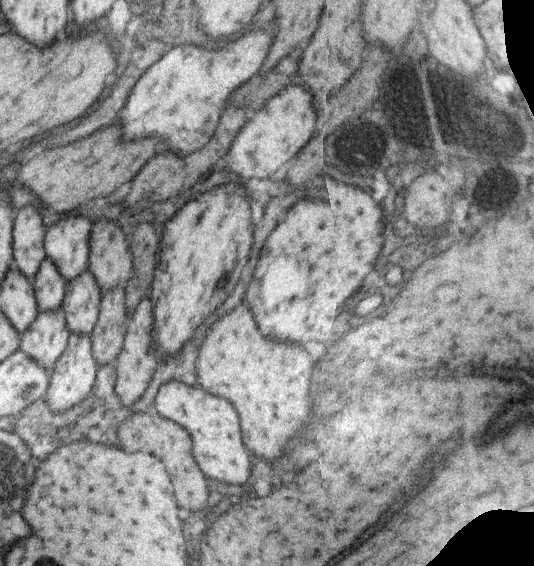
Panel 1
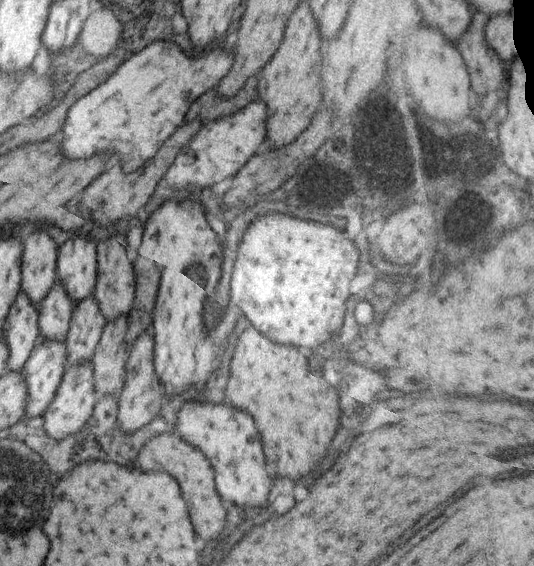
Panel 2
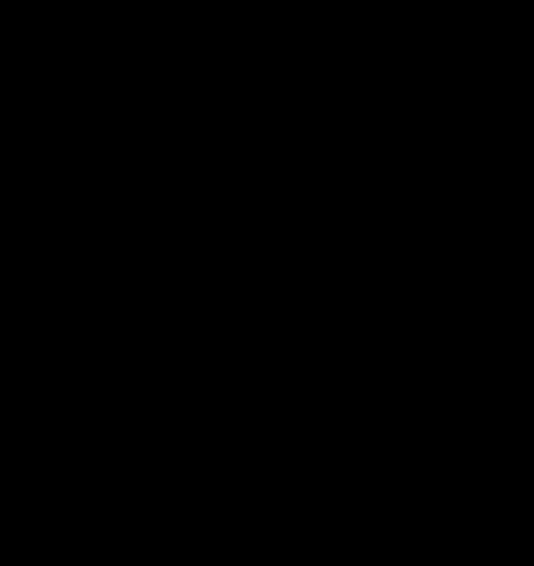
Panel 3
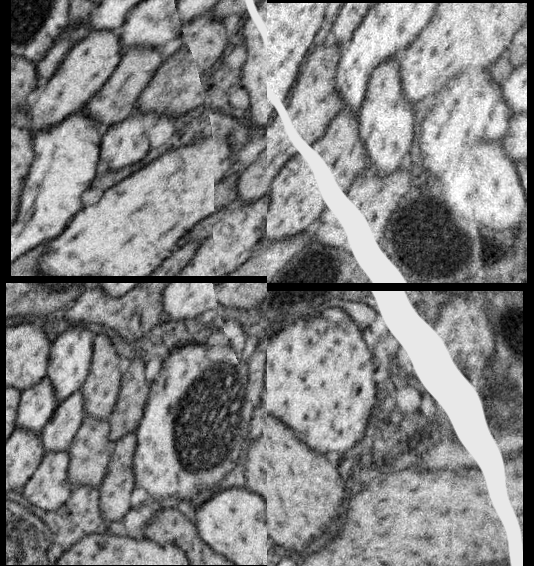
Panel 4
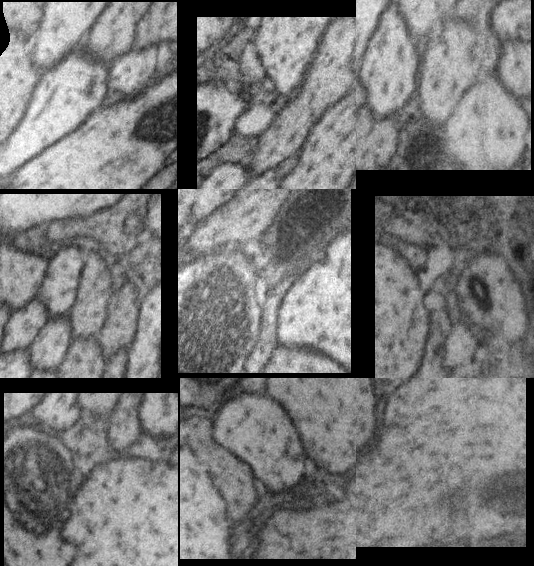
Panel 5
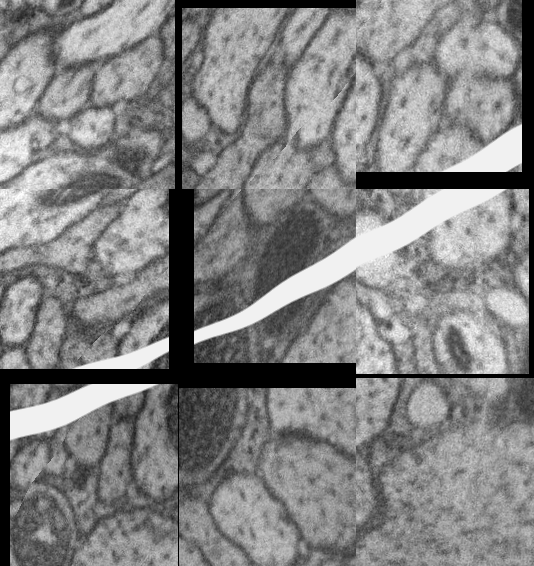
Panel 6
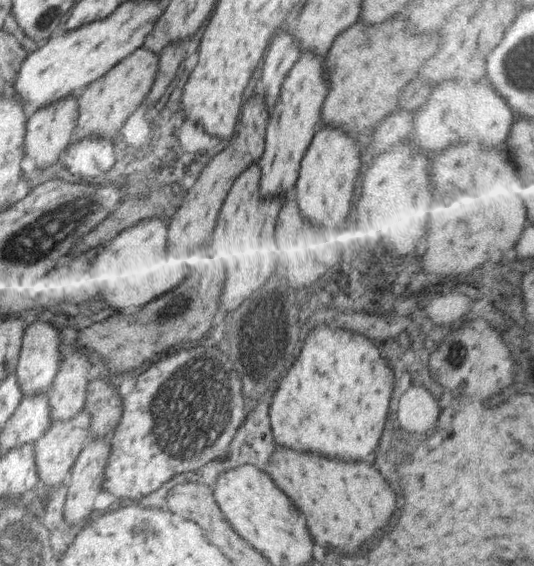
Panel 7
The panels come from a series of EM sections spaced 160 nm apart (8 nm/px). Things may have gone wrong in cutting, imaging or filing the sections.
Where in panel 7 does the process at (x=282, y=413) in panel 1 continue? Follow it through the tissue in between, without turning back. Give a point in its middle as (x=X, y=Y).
(x=344, y=503)

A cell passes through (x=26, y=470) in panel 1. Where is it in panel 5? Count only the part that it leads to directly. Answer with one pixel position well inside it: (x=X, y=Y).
(x=34, y=479)

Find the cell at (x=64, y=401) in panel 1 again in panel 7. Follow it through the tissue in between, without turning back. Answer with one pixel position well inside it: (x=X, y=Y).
(x=13, y=474)

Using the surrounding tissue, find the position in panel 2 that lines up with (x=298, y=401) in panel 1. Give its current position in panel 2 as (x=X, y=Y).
(x=309, y=398)

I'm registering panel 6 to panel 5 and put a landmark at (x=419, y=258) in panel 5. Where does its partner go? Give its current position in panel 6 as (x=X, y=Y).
(x=390, y=294)

